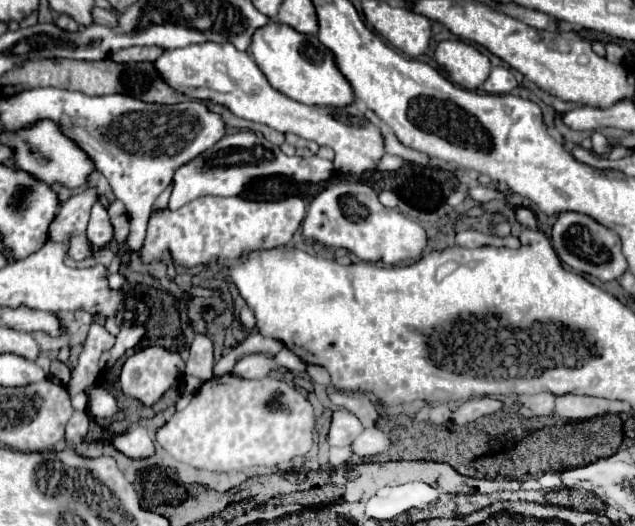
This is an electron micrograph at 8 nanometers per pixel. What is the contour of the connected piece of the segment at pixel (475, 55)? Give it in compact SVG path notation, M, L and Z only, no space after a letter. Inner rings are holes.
M441 41L435 49L435 61L449 73L449 79L463 89L479 89L491 73L491 61L463 41Z

